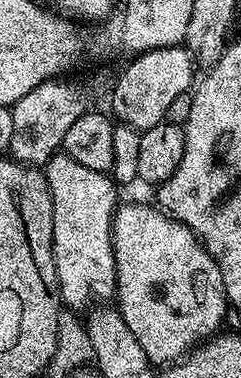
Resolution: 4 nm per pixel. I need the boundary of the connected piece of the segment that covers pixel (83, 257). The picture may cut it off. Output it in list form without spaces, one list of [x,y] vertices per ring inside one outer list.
[[[62,151],[46,158],[45,172],[53,199],[51,250],[59,280],[60,302],[71,311],[86,310],[96,303],[110,302],[115,295],[115,252],[111,224],[117,208],[116,182],[108,174],[92,171]]]

